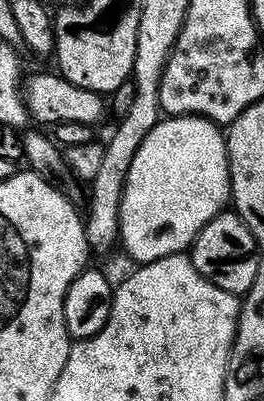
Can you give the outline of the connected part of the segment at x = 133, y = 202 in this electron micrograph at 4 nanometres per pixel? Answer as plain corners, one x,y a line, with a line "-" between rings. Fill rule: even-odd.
202,116
161,118
135,152
122,190
119,244
138,265
150,264
176,252
184,253
193,239
230,203
229,159
225,132

